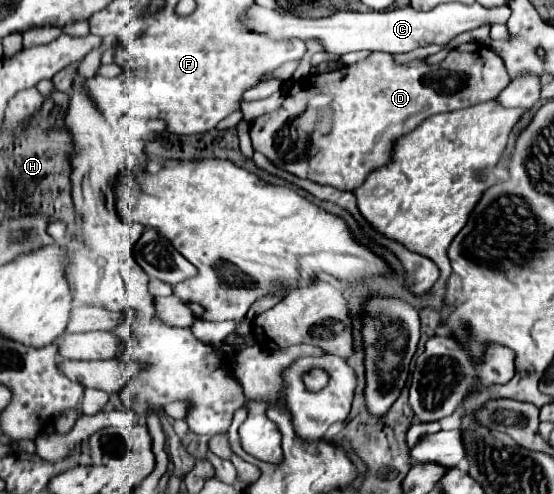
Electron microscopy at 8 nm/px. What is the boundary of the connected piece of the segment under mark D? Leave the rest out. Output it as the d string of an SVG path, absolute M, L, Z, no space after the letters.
M465 43L453 49L437 65L429 65L425 59L397 63L393 61L391 53L371 53L363 61L333 73L339 75L311 75L293 83L283 105L277 111L259 117L251 125L251 141L253 147L267 155L277 167L301 179L309 179L319 185L331 185L341 191L355 191L367 179L369 171L385 167L385 163L391 159L395 139L409 135L409 131L419 127L425 119L437 113L467 109L477 103L491 101L511 81L503 59L483 43Z

